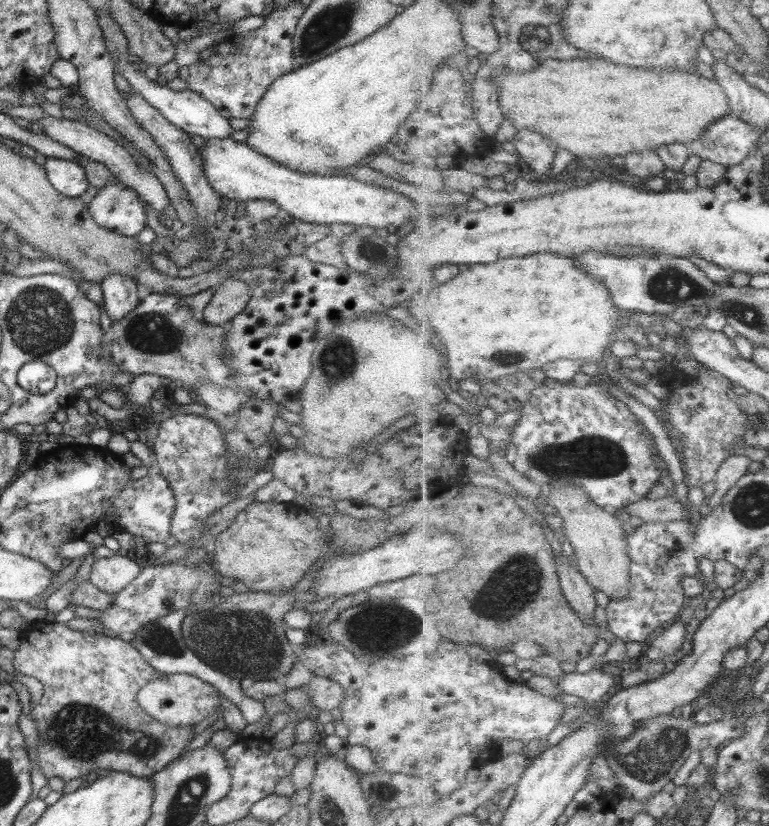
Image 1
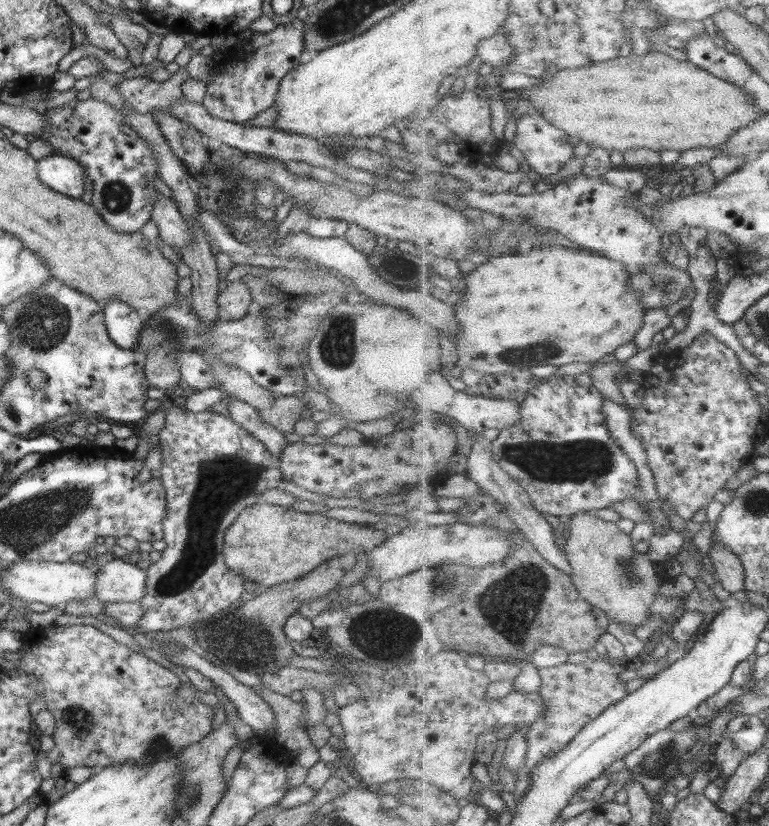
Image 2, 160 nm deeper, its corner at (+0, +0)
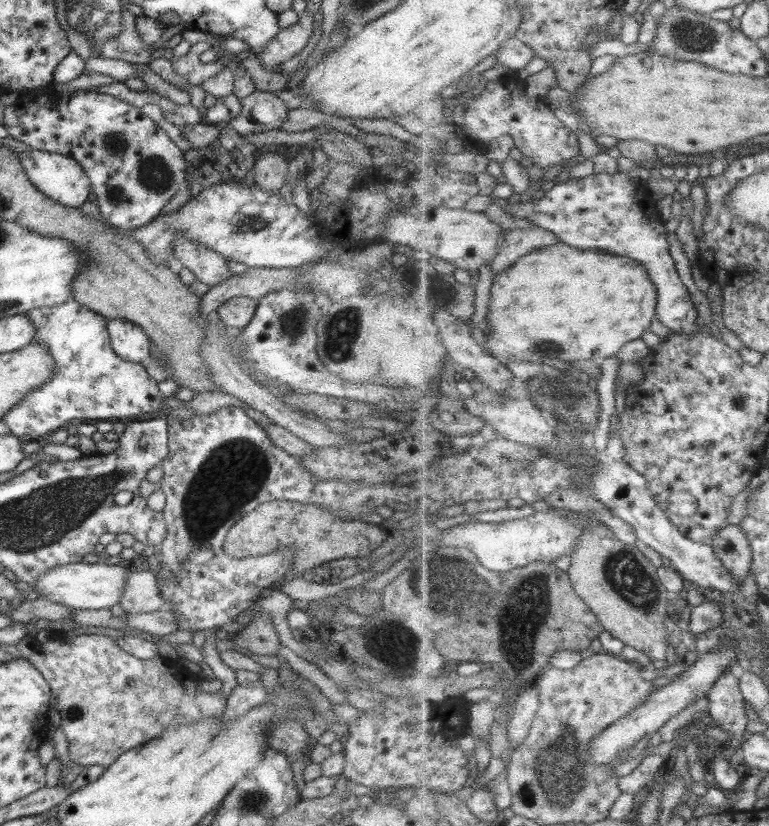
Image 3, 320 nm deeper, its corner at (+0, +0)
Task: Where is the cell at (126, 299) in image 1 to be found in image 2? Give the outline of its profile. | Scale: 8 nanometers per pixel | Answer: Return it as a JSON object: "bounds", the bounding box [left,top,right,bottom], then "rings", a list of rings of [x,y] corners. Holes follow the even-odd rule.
{"bounds":[101,299,142,351],"rings":[[[115,299],[101,306],[105,329],[111,342],[121,350],[133,351],[142,326],[137,312]]]}

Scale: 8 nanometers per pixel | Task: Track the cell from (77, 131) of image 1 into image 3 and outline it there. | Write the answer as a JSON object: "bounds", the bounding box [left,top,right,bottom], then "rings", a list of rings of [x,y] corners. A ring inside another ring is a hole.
{"bounds":[172,232,232,287],"rings":[[[182,232],[174,236],[172,256],[192,272],[197,281],[209,287],[223,283],[232,275],[224,256],[199,244],[193,244]]]}

